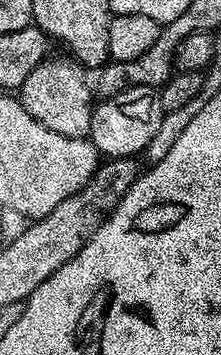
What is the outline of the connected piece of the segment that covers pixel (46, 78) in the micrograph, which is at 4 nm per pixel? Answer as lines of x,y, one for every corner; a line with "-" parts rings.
49,56
44,59
26,80
18,91
21,104
50,132
58,132
71,138
88,138
92,128
92,112
94,109
94,86
90,74
75,58

